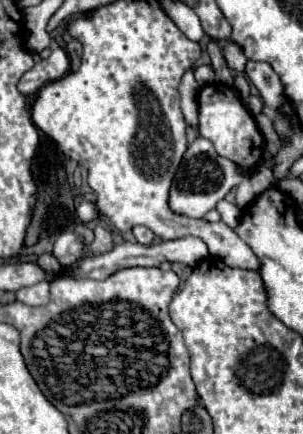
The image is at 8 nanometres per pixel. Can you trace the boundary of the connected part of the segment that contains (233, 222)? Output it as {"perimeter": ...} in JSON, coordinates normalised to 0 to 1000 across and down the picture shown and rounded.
{"perimeter":[[[729,461],[729,465],[716,470],[716,484],[729,488],[729,507],[736,507],[756,525],[776,525],[776,521],[782,521],[789,498],[795,498],[795,484],[789,484],[776,470],[762,470],[762,465],[749,465],[749,461]]]}

